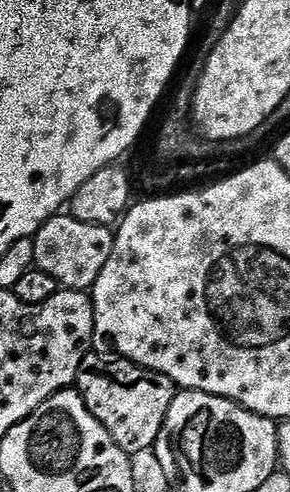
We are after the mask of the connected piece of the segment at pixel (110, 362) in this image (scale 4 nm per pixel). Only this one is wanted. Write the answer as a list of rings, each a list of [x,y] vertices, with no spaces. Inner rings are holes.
[[[89,352],[84,358],[78,379],[78,389],[86,408],[110,432],[113,440],[130,456],[143,450],[151,451],[164,427],[166,416],[178,393],[170,376],[147,370],[119,356],[105,356]],[[108,357],[108,358],[103,358]]]

